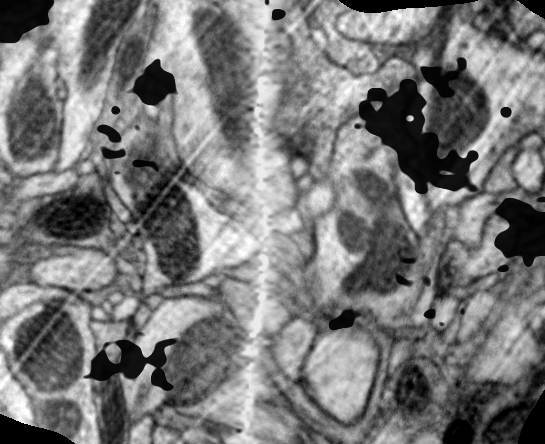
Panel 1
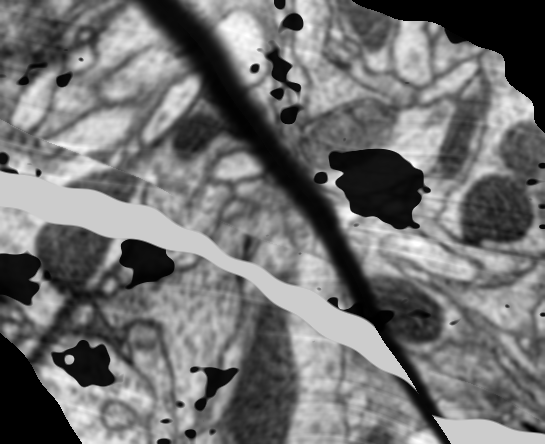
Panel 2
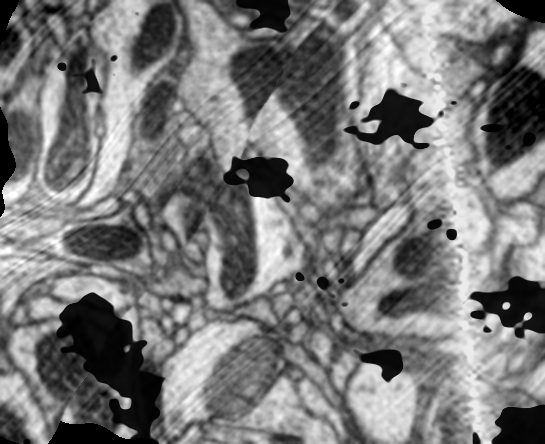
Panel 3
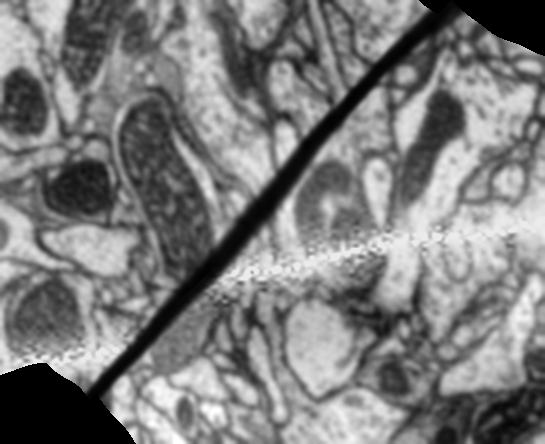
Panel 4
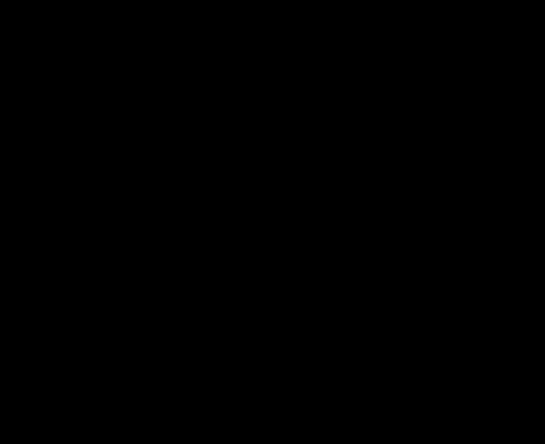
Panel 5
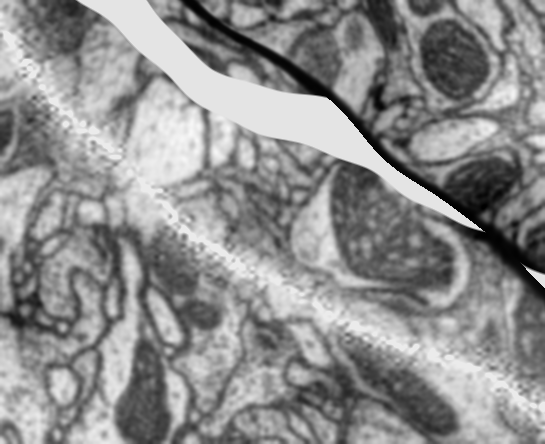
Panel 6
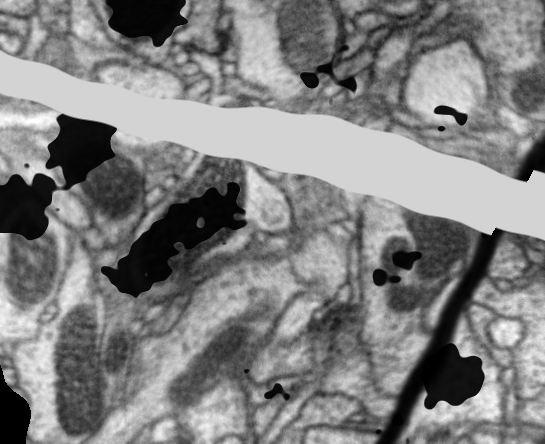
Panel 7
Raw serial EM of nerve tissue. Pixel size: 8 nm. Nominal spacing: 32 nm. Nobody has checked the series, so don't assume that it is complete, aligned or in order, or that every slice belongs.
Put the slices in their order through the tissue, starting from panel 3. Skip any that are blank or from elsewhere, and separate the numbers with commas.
3, 2, 1, 6, 7, 4

